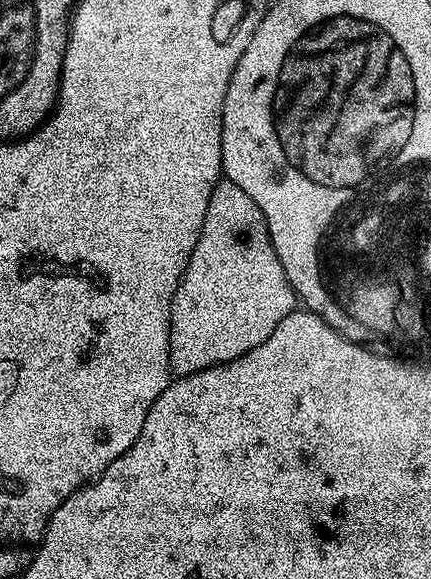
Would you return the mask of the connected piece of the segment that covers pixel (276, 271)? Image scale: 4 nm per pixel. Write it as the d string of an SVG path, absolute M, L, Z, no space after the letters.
M221 178L210 194L210 206L206 206L202 230L172 299L168 331L168 367L171 375L176 378L189 376L198 370L230 362L254 350L254 346L262 346L262 342L274 334L274 326L278 326L286 314L297 311L297 308L296 291L286 278L286 270L282 270L282 262L278 262L278 254L274 254L262 210L254 206L254 198L250 198L242 186L234 186L234 182Z

